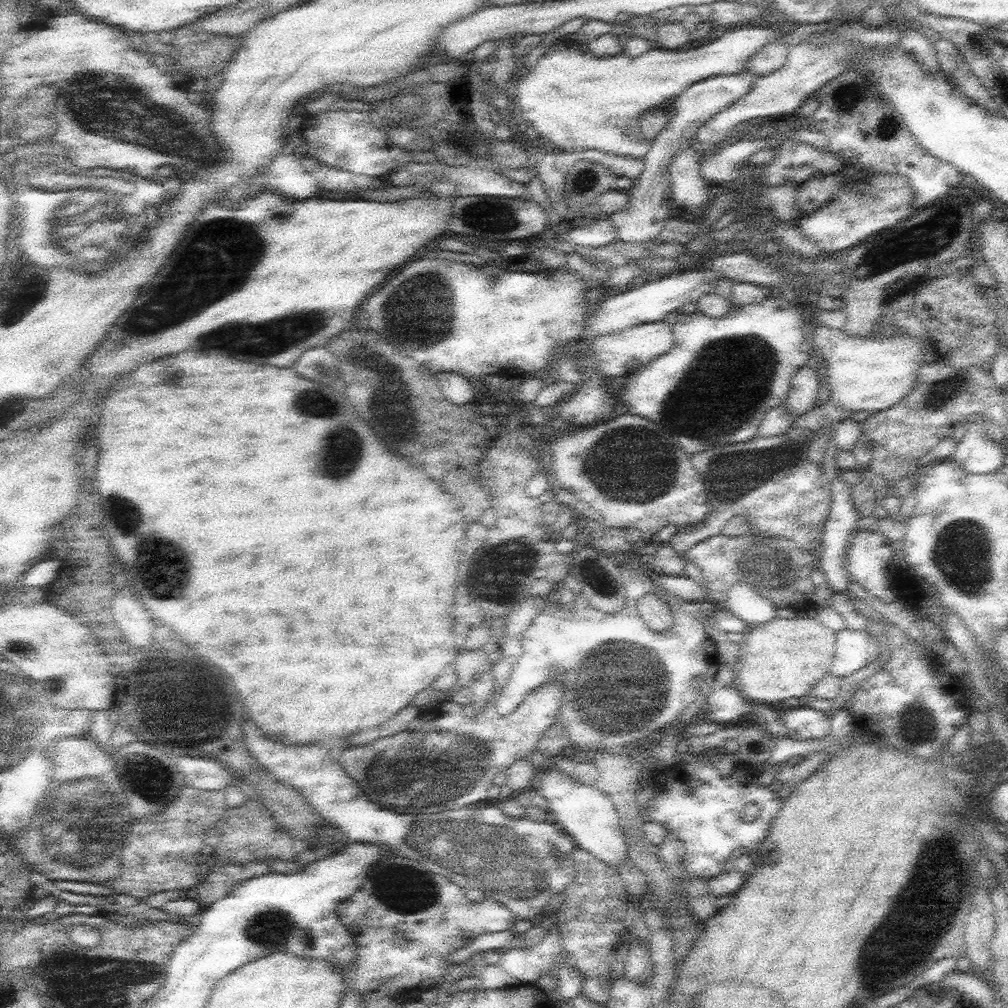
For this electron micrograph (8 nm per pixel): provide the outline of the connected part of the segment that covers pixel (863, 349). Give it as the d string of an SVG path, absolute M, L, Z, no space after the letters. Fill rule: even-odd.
M877 322L873 335L862 338L848 336L844 328L835 330L817 323L810 352L813 352L815 346L822 358L826 359L828 369L823 369L820 365L815 366L815 369L821 380L826 376L832 392L830 399L838 406L852 412L866 410L871 415L898 404L915 387L917 372L923 362L927 362L924 356L928 354L928 349L932 348L936 352L930 340L924 344L916 336L895 334L898 327L893 324L889 325L891 333L886 338L882 335L883 326Z

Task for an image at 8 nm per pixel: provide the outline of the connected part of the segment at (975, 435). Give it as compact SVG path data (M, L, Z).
M985 417L983 422L971 423L970 428L964 434L958 435L958 446L952 457L958 466L965 468L970 474L986 474L1004 466L1005 448L1002 442L989 439L985 429L986 423Z

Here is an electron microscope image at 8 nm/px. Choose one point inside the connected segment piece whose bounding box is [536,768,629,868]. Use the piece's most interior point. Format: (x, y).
(587, 814)

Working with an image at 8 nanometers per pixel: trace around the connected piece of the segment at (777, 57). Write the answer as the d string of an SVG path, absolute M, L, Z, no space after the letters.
M775 40L761 48L743 71L751 72L756 78L768 76L786 64L789 49L786 42Z

